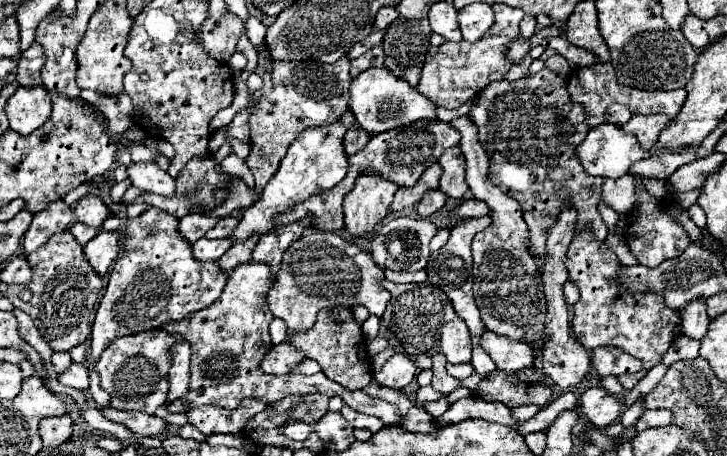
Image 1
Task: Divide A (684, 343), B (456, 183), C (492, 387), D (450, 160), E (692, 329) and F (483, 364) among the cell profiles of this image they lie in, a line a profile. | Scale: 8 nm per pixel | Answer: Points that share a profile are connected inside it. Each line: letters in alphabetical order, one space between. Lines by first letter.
A
B D
C
E
F

